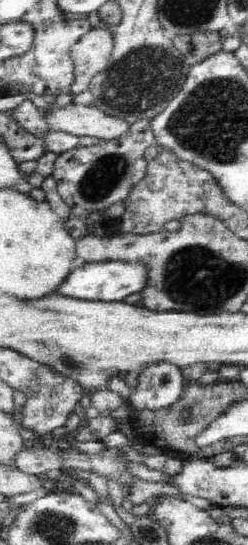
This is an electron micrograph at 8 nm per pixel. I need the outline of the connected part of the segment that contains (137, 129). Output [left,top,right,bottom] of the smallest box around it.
[51,118,157,240]

